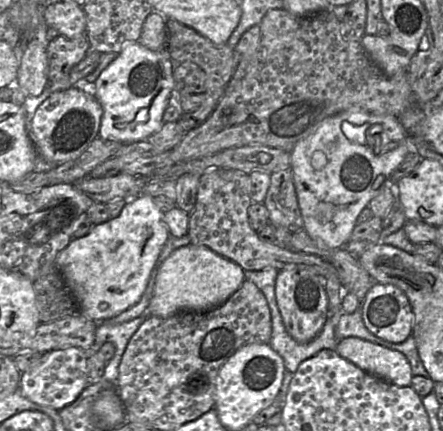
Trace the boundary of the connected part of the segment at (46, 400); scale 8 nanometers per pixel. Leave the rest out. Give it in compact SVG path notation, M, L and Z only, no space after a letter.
M77 347L51 350L44 353L36 366L21 373L21 394L41 406L61 410L73 403L88 385L88 353Z

